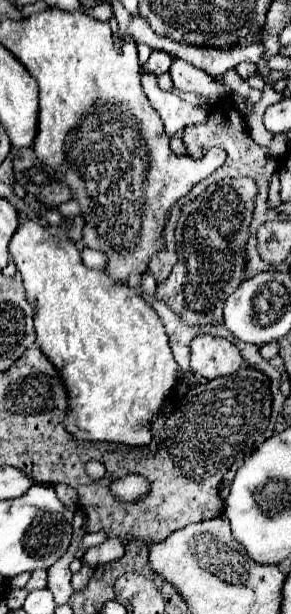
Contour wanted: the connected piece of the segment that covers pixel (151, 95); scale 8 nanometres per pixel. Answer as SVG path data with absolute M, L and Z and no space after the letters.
M143 44L143 52L141 52L141 46L139 48L139 64L141 64L141 78L145 80L141 86L143 86L143 92L145 96L149 98L151 106L161 114L163 122L165 122L165 128L167 128L167 134L171 136L175 130L183 128L185 124L193 124L193 122L205 122L207 118L207 108L199 108L199 106L191 106L187 102L183 102L179 96L169 96L169 92L163 92L159 90L157 82L147 82L151 80L151 74L145 72L143 64L147 62L149 54L151 54L151 48L147 44Z

